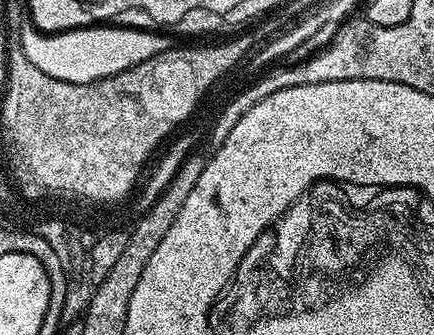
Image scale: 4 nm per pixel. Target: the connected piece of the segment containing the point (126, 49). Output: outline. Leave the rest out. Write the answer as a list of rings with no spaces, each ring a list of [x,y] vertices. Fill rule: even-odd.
[[[23,16],[20,52],[24,60],[47,75],[63,82],[87,83],[112,77],[153,55],[161,54],[173,41],[160,30],[132,29],[131,26],[87,26],[83,29],[67,29],[65,32],[45,33],[36,28],[30,16]],[[169,37],[169,38],[168,38]]]

